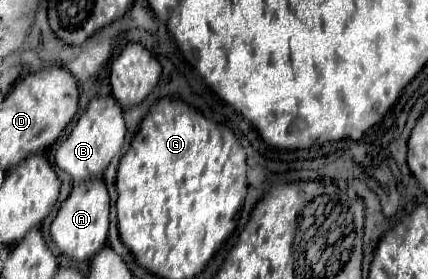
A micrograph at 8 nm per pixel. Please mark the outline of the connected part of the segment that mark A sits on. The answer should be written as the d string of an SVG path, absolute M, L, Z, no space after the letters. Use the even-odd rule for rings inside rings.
M103 178L91 180L91 184L75 184L69 198L63 200L53 224L51 236L63 254L73 260L87 260L107 242L109 228L109 194L103 184Z

